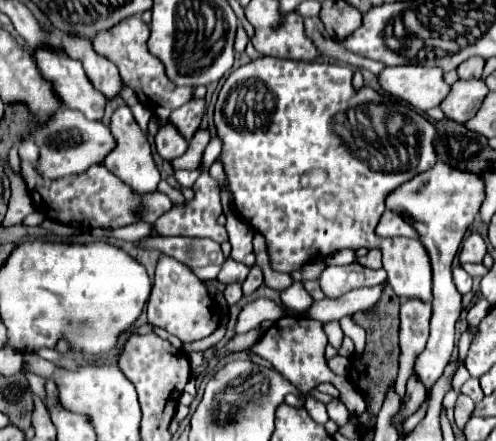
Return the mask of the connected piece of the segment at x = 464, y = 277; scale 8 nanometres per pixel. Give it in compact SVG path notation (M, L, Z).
M456 266L456 268L452 270L452 274L454 274L454 284L456 284L456 288L458 288L462 294L468 294L468 292L472 290L472 276L468 276L460 266Z

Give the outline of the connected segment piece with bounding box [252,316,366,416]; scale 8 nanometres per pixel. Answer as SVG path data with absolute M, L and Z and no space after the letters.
M284 316L278 322L274 322L264 336L260 338L260 342L256 342L252 346L252 352L258 354L260 358L268 360L284 378L288 378L302 394L308 394L310 390L314 390L318 384L322 382L332 382L338 390L340 390L340 398L346 404L346 408L350 410L350 414L360 416L366 410L366 402L362 398L362 394L350 384L344 382L344 378L338 378L326 364L324 358L324 348L326 348L328 340L326 334L322 330L322 324L318 320L308 320L304 316Z

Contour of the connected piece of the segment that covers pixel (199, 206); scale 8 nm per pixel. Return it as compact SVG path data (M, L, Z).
M202 172L200 178L194 182L192 186L194 190L194 200L188 202L186 206L172 206L172 210L168 214L162 214L156 222L154 222L154 232L162 234L162 236L190 236L190 238L212 238L214 242L222 244L228 240L228 234L224 230L224 226L218 224L218 216L222 214L222 206L220 206L220 192L218 192L218 184L208 176L208 172Z

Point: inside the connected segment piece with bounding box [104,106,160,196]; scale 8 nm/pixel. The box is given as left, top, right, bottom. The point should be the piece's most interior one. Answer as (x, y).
(131, 160)

